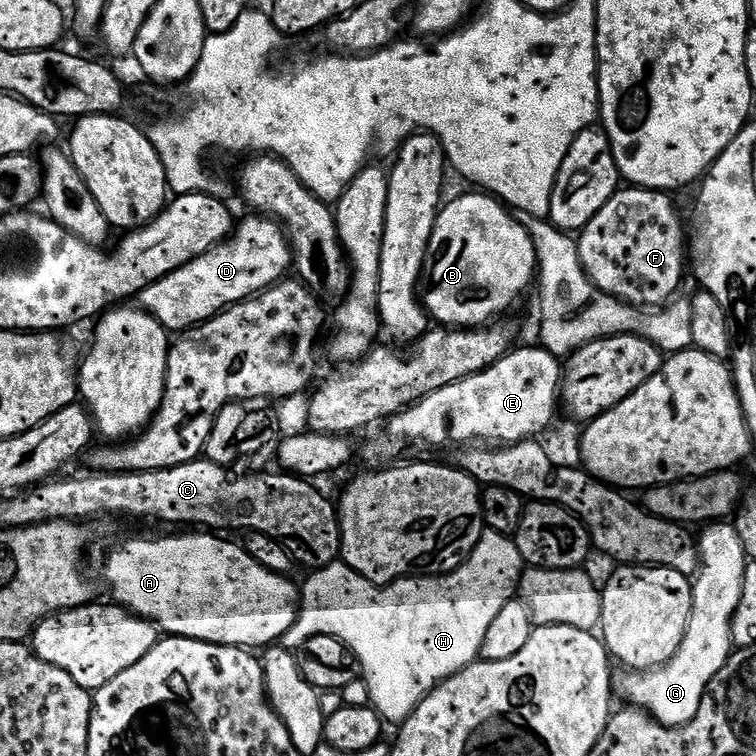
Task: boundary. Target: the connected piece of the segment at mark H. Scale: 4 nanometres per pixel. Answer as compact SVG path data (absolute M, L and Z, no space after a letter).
M485 530L478 546L470 553L462 566L438 576L417 574L393 584L371 584L362 578L349 564L337 562L324 568L309 571L308 581L300 592L300 607L294 626L282 637L283 647L298 650L315 636L333 636L343 642L360 663L362 679L372 689L371 707L385 722L403 722L414 714L428 693L462 669L477 663L482 638L502 606L517 595L520 578L526 565L515 539L491 530Z

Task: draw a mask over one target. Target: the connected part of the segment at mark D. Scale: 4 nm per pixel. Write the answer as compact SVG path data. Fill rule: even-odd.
M252 214L249 220L241 224L239 221L221 244L215 244L206 254L146 286L139 294L138 304L151 312L169 333L183 334L225 308L253 299L256 293L279 284L289 275L293 264L292 246L283 227L263 214Z

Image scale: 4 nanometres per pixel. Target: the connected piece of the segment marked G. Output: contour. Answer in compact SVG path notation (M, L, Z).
M712 522L701 532L704 533L698 536L700 566L692 585L692 613L682 646L660 668L649 668L647 672L624 670L614 680L619 699L621 696L629 705L651 712L658 723L670 728L679 728L696 717L708 683L734 651L732 615L738 610L746 566L750 562L735 523Z

